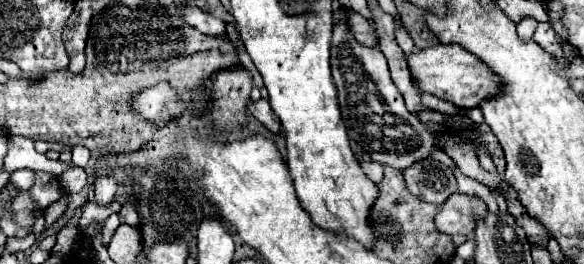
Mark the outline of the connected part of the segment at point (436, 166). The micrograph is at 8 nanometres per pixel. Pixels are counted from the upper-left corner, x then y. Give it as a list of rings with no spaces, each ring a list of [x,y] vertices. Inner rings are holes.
[[[432,158],[414,162],[412,168],[404,170],[404,180],[416,198],[430,204],[444,204],[444,200],[456,192],[454,172]]]

